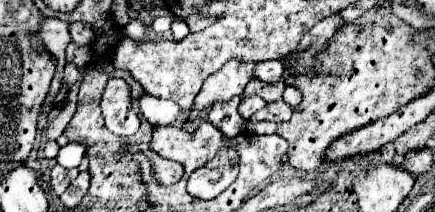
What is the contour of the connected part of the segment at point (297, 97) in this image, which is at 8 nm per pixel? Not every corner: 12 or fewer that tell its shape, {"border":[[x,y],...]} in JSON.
{"border":[[285,87],[283,101],[295,108],[302,100],[297,87]]}

